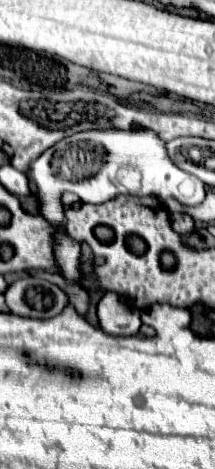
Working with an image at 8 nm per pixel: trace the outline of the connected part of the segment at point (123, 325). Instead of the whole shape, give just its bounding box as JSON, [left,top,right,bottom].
[97,293,141,335]

